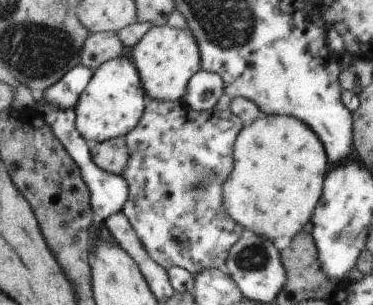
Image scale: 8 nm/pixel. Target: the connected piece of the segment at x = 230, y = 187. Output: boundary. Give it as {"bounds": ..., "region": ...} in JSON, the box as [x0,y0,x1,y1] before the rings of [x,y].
{"bounds":[220,115,328,241],"region":[[[261,115],[240,129],[232,145],[232,171],[220,187],[224,213],[242,229],[268,241],[284,236],[294,238],[322,198],[326,165],[328,160],[323,145],[304,122],[286,115]]]}

